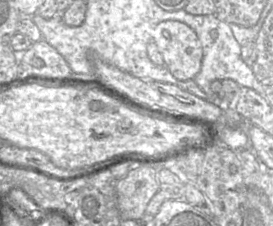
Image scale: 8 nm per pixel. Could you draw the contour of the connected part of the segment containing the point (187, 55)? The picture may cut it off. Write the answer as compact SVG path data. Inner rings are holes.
M177 20L160 22L152 41L163 56L164 65L179 80L194 79L202 66L203 50L196 32Z

